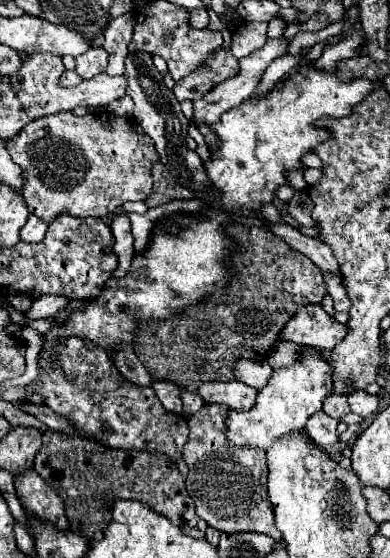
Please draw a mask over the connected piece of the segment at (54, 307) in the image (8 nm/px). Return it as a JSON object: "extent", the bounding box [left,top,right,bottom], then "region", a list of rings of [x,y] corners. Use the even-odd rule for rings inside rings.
{"extent":[25,295,67,319],"region":[[[47,295],[47,297],[39,297],[37,301],[33,301],[31,309],[25,315],[29,319],[45,319],[45,317],[51,317],[51,315],[59,313],[65,305],[67,305],[67,299],[65,297]]]}

